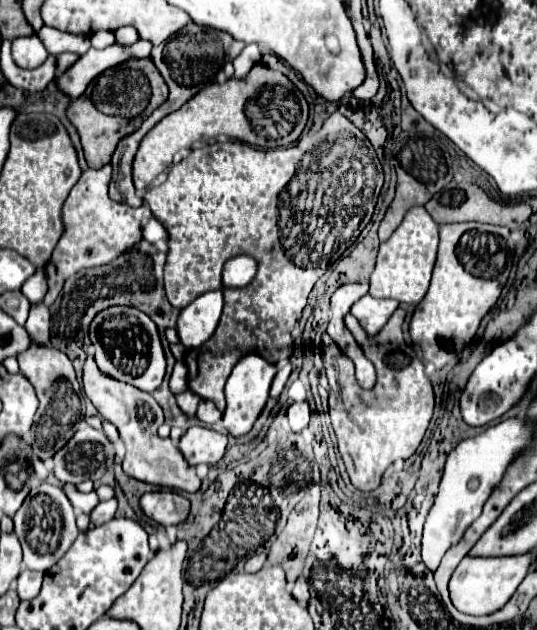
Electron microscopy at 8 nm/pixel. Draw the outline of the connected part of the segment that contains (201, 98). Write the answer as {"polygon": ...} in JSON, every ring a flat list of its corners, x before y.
{"polygon":[[256,64,242,80,238,78,230,78,224,84,212,84,202,88,202,92,194,94,182,108,178,108,178,112,172,112,168,116,164,116,140,142,138,152,134,156,132,162,132,180,136,190,146,190,150,186,150,182,164,172,166,166,172,164,172,156,180,150,180,148,190,148,194,142,198,140,208,140,208,138,216,138,220,134,226,134,230,138,238,138,240,142,248,142,248,144,258,144,258,136,254,134,248,118,246,118,246,102,250,98,250,94,254,94,256,90,260,90,266,84,278,84,278,74,262,64]]}

